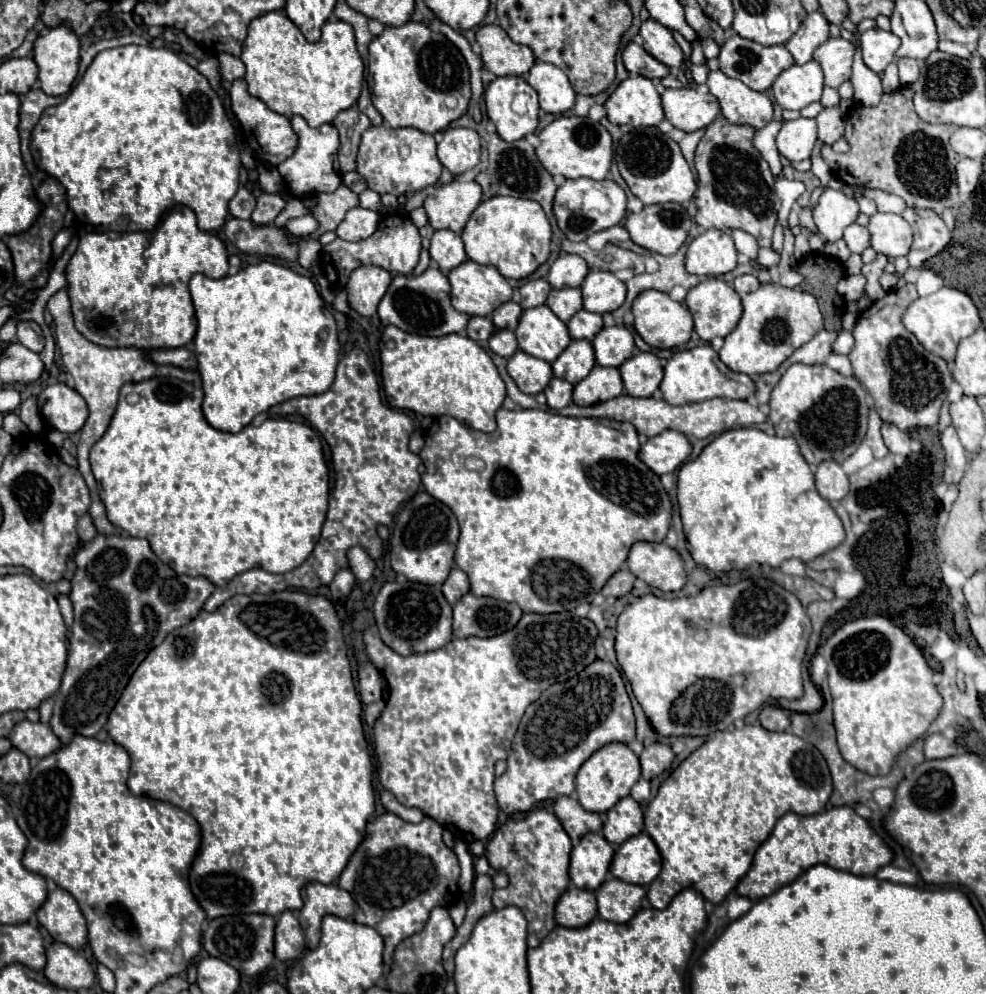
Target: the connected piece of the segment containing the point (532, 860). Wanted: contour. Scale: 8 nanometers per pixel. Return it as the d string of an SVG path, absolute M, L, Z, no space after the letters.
M534 808L522 818L508 820L494 832L486 846L484 856L488 858L490 866L494 870L504 870L510 876L510 886L494 890L492 902L498 910L506 906L516 906L522 910L528 920L530 948L540 946L540 942L558 926L554 918L554 906L570 886L570 850L572 844L560 820L544 808Z

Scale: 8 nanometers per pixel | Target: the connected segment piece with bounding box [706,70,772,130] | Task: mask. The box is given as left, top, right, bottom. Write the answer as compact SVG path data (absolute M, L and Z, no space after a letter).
M716 70L706 82L710 94L720 102L722 116L734 126L764 128L772 120L772 102L766 94L748 88L744 82Z

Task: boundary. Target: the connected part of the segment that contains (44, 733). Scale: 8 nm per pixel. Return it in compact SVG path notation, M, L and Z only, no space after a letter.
M24 720L14 726L10 742L20 752L28 754L28 758L44 758L62 746L62 742L48 724L30 722L30 720Z

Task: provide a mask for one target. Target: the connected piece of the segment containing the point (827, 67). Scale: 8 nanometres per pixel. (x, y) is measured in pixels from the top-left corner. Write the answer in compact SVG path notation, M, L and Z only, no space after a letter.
M828 38L822 46L816 48L814 60L820 62L824 70L824 84L838 88L852 74L854 60L854 44L844 38Z

